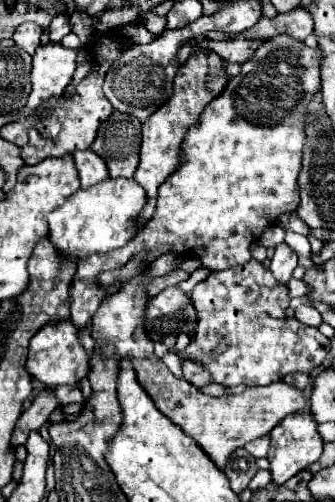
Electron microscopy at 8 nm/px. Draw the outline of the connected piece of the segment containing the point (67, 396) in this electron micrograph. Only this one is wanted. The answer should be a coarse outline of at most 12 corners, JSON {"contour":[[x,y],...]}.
{"contour":[[56,386],[60,404],[82,404],[82,392],[74,386]]}

